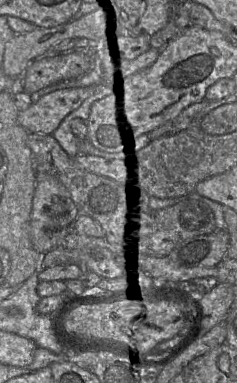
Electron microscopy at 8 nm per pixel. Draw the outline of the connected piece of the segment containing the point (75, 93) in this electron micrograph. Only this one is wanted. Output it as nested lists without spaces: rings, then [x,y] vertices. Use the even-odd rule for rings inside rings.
[[[90,87],[66,88],[45,94],[26,110],[19,112],[17,121],[28,133],[52,135],[62,120],[77,109],[93,90]]]

